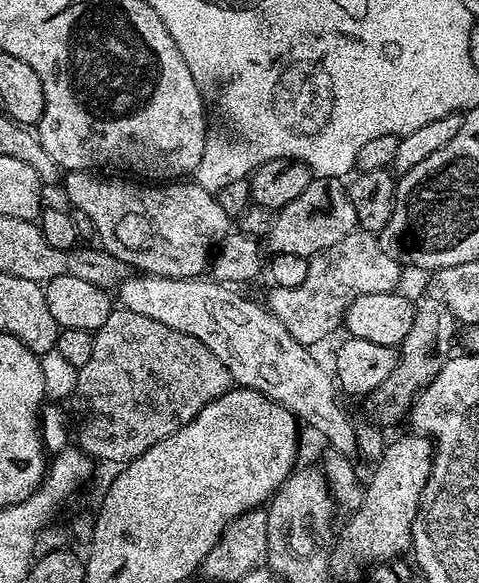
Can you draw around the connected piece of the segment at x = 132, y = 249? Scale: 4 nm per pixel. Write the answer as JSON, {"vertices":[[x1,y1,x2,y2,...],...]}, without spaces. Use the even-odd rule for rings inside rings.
{"vertices":[[94,170,70,171,64,174,63,183,65,179,65,191,70,204,82,209,83,213,91,218,96,227,96,236,104,250,144,274,188,279,198,278,206,272,214,245,221,242,231,231,231,217,218,204,212,192,203,189,195,181,146,183,119,175,103,175,106,174]]}

